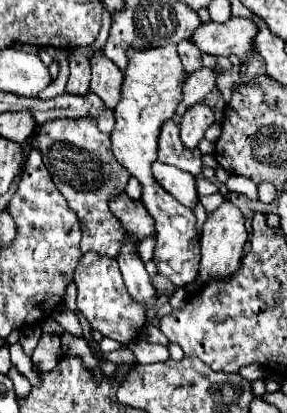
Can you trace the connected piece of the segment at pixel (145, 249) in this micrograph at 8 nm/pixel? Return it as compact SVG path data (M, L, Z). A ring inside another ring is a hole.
M148 237L146 241L140 241L138 245L136 245L136 253L138 253L138 257L140 259L144 259L146 263L152 259L152 253L154 253L154 245L156 245L156 241L154 241L154 237Z

